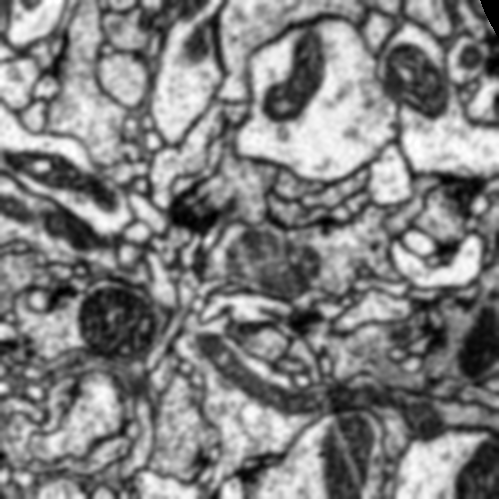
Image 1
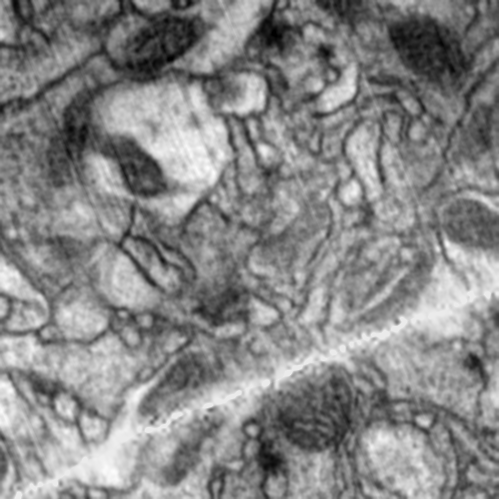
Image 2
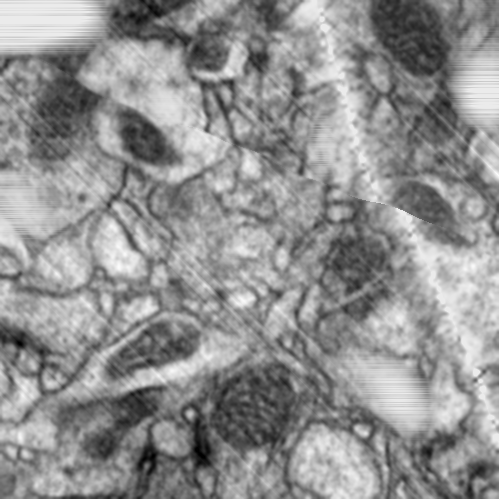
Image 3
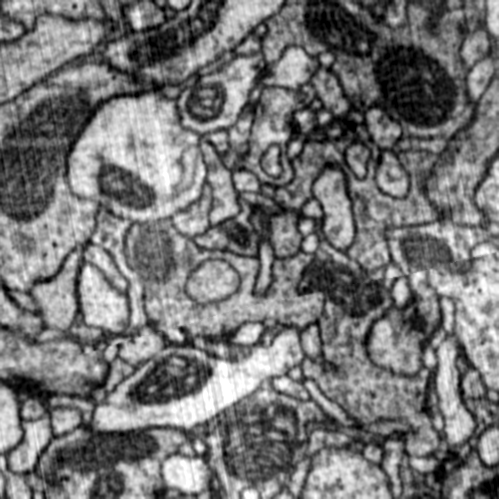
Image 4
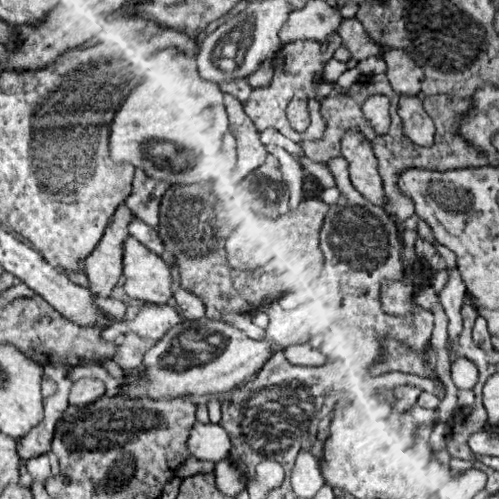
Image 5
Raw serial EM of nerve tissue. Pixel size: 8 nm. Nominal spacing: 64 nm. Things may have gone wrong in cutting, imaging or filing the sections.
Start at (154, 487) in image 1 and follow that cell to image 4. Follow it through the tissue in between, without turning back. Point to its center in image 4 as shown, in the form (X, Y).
(460, 426)

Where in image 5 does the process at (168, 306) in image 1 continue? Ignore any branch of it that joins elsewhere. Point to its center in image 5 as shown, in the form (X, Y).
(117, 454)

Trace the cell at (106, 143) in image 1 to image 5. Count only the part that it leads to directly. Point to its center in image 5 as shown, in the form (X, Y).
(44, 337)

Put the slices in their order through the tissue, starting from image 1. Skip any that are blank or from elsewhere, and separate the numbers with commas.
1, 2, 3, 4, 5

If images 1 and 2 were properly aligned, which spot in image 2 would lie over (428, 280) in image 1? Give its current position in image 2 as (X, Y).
(350, 84)

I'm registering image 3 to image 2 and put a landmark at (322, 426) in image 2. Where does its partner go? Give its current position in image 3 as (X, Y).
(261, 421)

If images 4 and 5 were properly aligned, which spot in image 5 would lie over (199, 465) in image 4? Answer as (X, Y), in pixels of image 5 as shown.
(218, 435)

